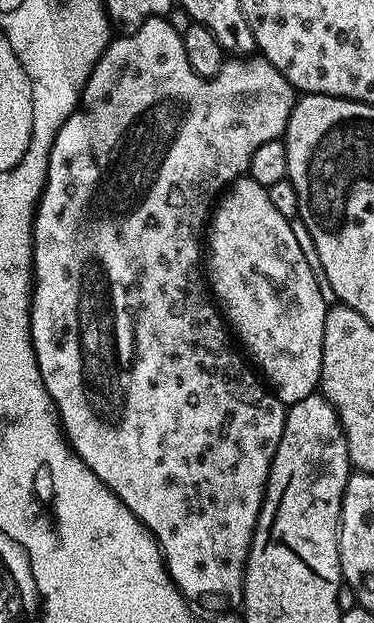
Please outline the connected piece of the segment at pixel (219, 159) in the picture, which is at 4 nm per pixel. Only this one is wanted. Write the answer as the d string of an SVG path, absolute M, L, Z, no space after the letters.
M166 16L150 17L135 33L112 40L89 75L81 104L72 108L69 119L65 119L61 131L57 131L49 155L47 183L35 207L35 222L31 224L31 342L41 379L51 396L67 444L155 537L172 584L188 602L208 597L211 601L228 601L238 606L243 599L243 579L252 552L255 525L263 510L272 461L285 431L288 406L280 401L278 393L264 384L250 364L243 362L244 354L235 350L236 342L205 276L204 233L217 198L232 181L238 181L250 170L253 151L257 151L261 143L286 134L297 93L265 59L248 65L243 62L246 60L235 59L218 79L201 76L189 63L182 32L175 30L167 20Z

